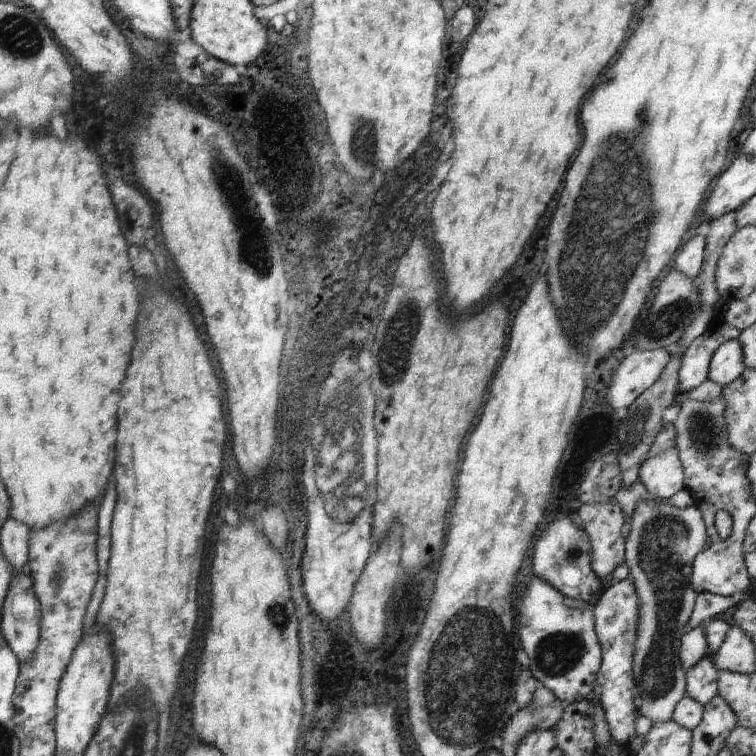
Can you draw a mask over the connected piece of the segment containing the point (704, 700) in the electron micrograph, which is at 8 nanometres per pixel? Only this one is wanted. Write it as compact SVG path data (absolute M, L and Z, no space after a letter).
M711 656L702 658L694 668L685 669L686 695L703 706L712 702L712 698L718 695L718 669Z

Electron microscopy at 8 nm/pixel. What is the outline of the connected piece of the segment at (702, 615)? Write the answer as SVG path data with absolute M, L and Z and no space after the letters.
M738 592L736 596L723 597L712 593L698 593L696 596L696 602L694 602L694 610L688 620L688 628L694 630L698 626L712 618L712 616L718 616L722 612L726 612L728 608L732 606L738 606L743 600L747 599L747 595Z

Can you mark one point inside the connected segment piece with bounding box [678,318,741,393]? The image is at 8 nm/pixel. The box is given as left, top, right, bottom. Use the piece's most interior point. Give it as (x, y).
(693, 370)

